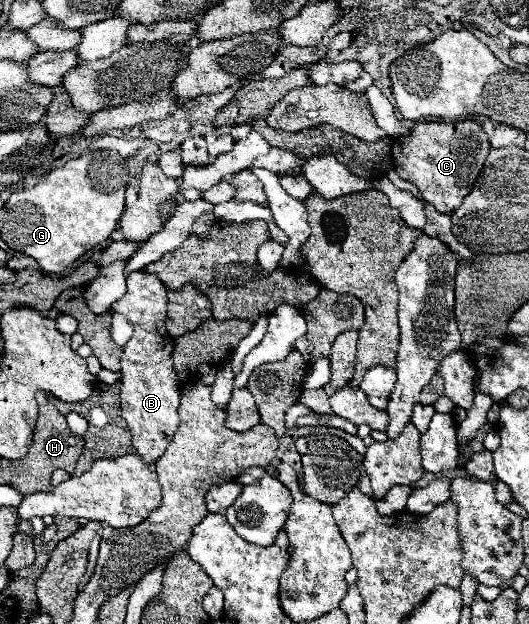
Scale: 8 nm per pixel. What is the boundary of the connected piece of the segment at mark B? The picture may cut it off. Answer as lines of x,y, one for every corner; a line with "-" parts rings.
145,272
129,274
129,322
135,332
121,356
121,416
131,434
133,448
147,464
153,464
167,448
179,426
179,386
173,374
173,338
165,330
167,288
157,276

